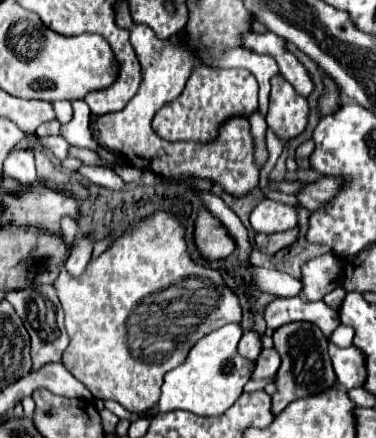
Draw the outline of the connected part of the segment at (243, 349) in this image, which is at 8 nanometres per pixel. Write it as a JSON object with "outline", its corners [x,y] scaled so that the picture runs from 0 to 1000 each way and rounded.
{"outline":[[[654,753],[649,767],[633,781],[633,804],[660,817],[660,822],[681,822],[686,808],[697,804],[697,781],[691,781],[691,763],[676,753]]]}

